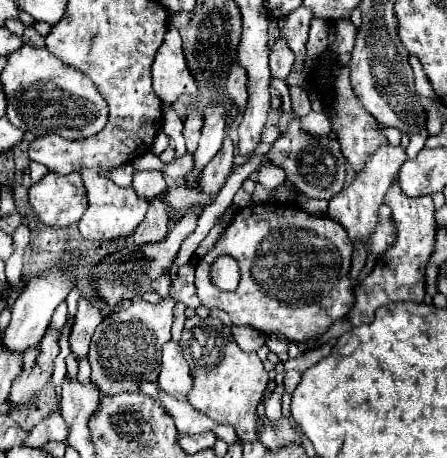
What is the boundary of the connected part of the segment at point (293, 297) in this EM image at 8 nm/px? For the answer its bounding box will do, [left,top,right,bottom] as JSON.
[195,203,355,343]

